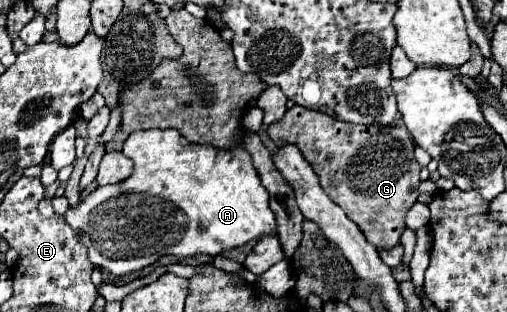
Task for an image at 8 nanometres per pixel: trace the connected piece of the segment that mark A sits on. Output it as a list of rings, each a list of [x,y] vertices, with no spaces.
[[[175,129],[133,131],[123,145],[123,153],[133,159],[135,171],[127,181],[97,187],[77,207],[71,207],[65,217],[77,233],[77,239],[89,249],[95,267],[123,277],[155,263],[163,255],[191,257],[207,253],[211,257],[225,249],[245,245],[265,233],[275,233],[269,193],[259,181],[259,173],[245,149],[217,149],[185,141]]]

